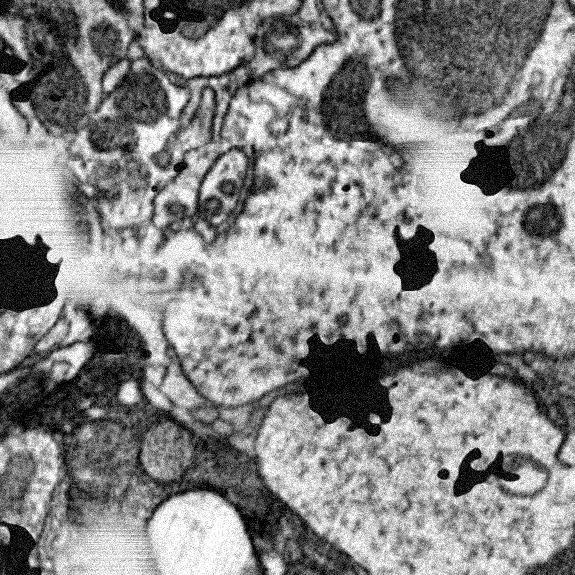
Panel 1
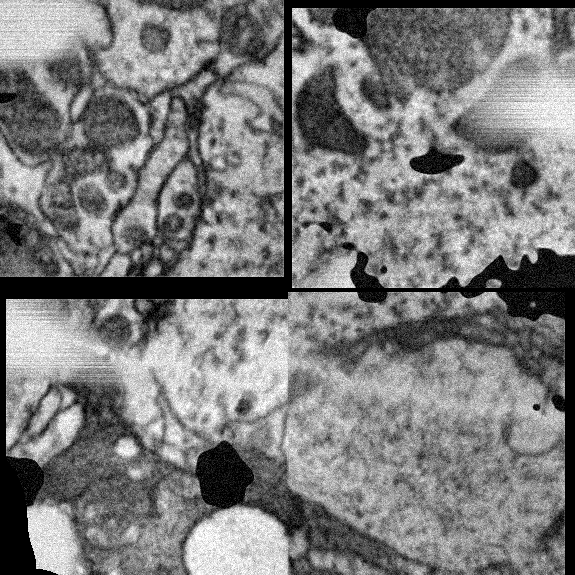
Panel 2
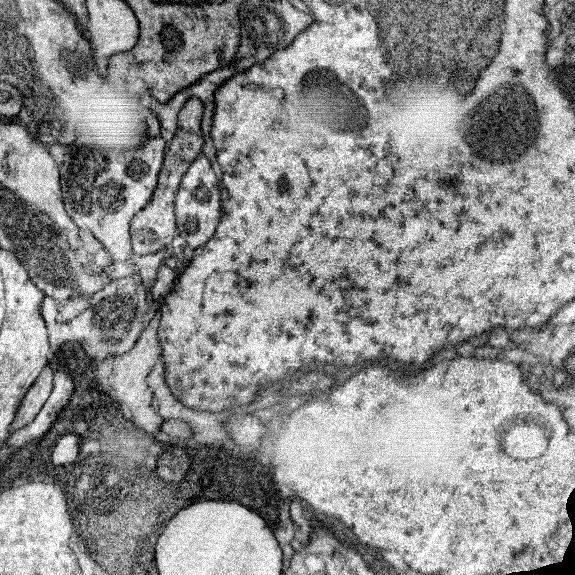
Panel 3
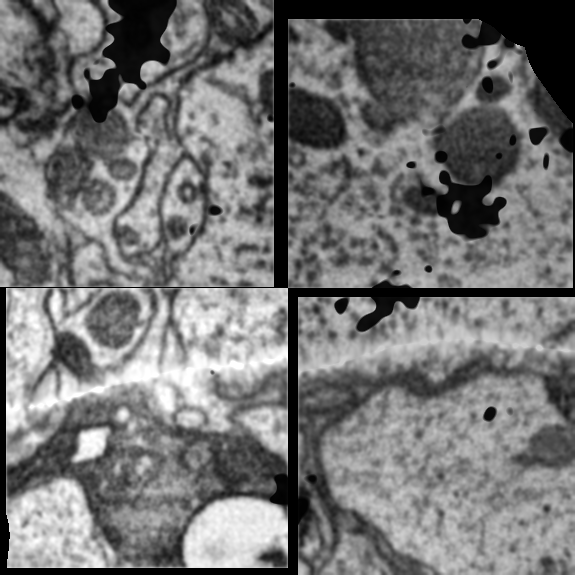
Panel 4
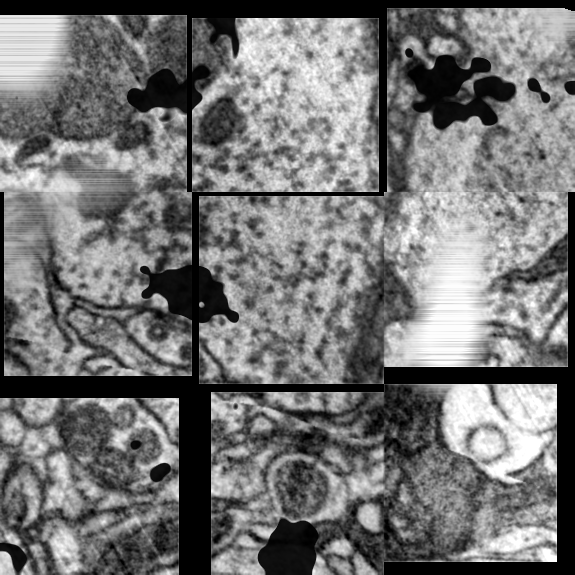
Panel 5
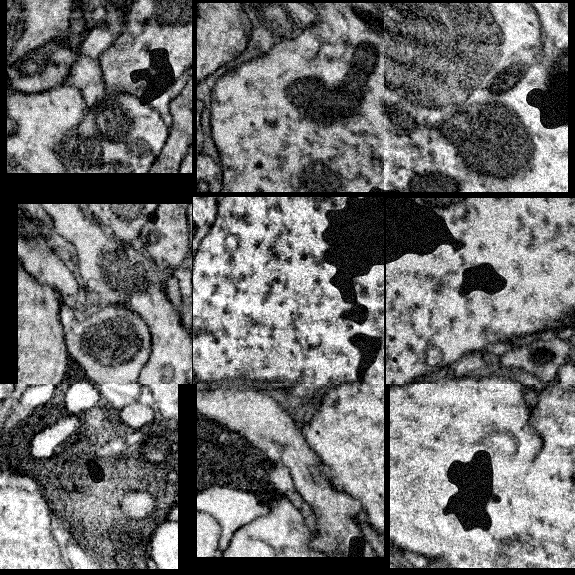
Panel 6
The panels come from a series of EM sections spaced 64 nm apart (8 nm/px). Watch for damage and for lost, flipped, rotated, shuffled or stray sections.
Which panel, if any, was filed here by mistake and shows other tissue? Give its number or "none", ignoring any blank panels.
none

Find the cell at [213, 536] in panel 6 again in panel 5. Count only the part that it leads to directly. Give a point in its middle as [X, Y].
[486, 443]

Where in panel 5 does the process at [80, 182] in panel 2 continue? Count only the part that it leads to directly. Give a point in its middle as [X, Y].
[123, 443]

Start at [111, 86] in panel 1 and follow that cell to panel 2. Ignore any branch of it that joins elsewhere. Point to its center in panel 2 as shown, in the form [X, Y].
[80, 103]

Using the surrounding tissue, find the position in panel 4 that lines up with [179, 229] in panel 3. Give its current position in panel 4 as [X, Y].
[166, 231]

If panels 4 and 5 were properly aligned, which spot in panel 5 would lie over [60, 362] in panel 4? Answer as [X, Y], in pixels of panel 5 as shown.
[324, 545]

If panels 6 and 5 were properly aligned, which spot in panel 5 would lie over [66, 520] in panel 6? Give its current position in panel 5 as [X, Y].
[448, 546]

